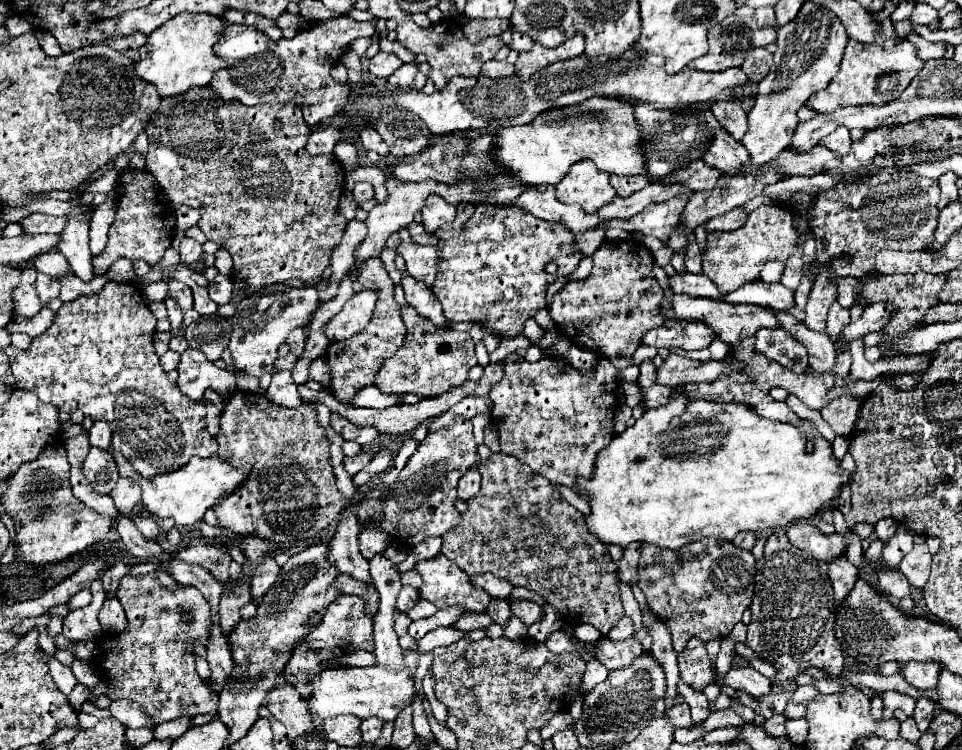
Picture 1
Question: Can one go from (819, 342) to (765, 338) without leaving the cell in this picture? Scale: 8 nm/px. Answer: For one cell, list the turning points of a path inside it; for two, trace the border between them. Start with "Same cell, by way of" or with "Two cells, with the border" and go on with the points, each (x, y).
Two cells, with the border (780, 328), (789, 331), (796, 339), (798, 339), (798, 341), (802, 345), (804, 345), (805, 350), (807, 350), (808, 354), (809, 366)

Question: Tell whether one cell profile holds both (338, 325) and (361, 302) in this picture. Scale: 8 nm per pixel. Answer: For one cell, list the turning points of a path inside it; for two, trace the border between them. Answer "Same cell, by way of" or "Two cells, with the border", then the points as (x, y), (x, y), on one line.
Same cell, by way of (349, 313)

